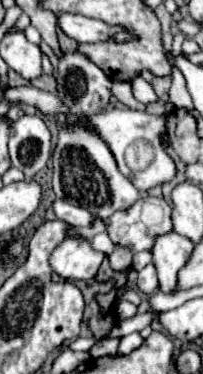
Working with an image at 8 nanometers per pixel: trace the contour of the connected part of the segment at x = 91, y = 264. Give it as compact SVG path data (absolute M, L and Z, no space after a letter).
M66 239L50 255L50 267L64 279L92 279L106 255L94 251L90 241Z

